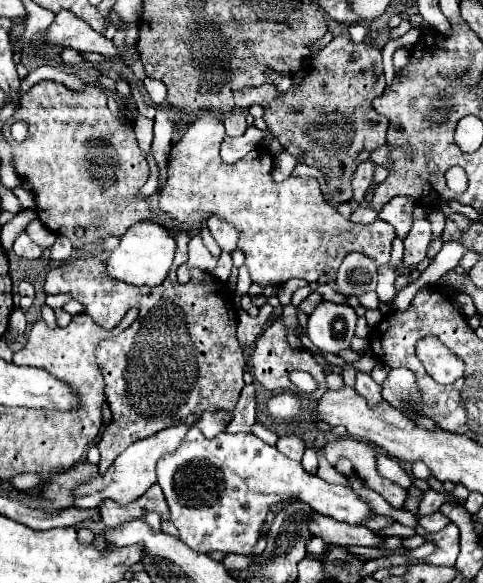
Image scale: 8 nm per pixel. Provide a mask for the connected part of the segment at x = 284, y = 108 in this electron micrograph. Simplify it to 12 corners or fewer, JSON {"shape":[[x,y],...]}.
{"shape":[[333,38],[265,122],[329,202],[385,144],[381,50]]}

